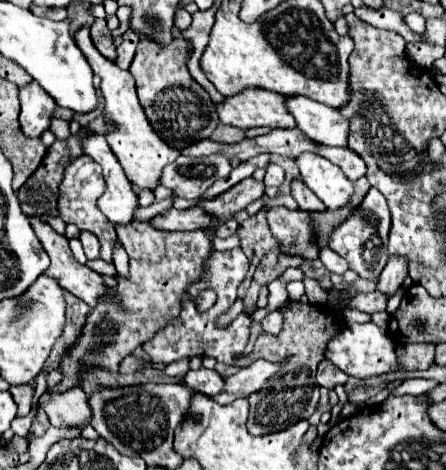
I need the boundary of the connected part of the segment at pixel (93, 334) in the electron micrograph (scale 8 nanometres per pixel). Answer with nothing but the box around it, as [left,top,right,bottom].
[76,222,212,372]

